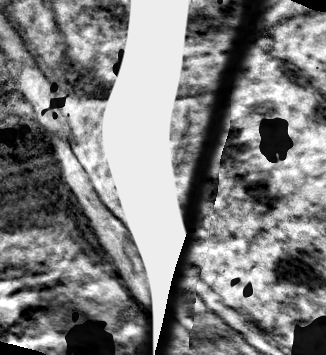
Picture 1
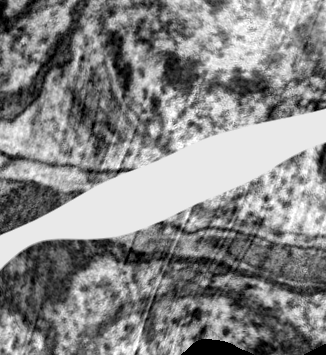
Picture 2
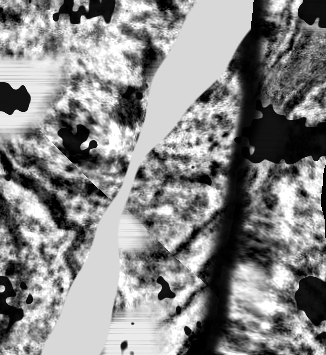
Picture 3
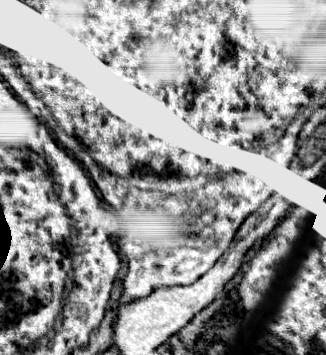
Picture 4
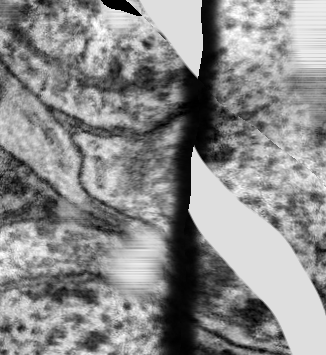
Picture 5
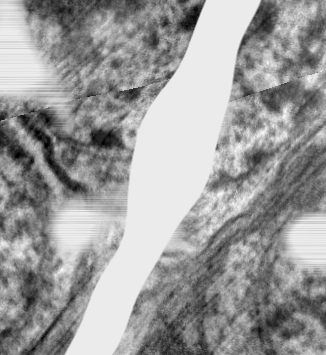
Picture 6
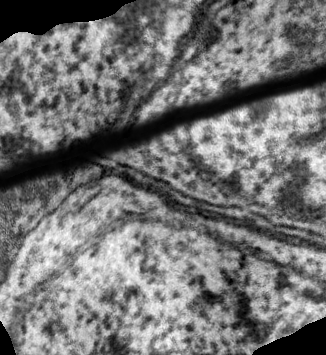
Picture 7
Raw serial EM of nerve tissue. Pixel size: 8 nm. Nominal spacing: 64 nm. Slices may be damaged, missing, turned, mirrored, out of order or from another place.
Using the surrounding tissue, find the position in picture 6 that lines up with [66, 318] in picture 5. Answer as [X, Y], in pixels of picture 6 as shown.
[313, 309]

